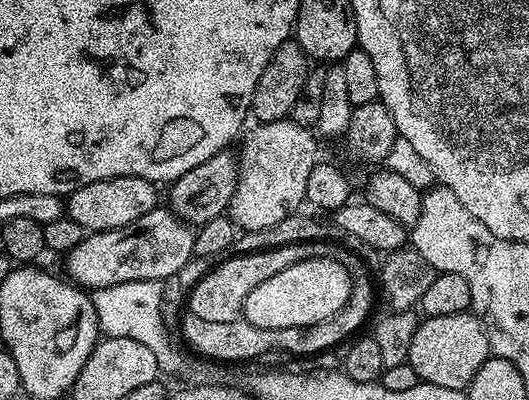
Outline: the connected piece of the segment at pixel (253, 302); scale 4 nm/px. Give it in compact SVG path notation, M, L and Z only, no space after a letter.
M310 256L253 286L245 298L242 319L262 328L304 328L337 314L349 302L350 293L351 275L345 265L327 256Z

